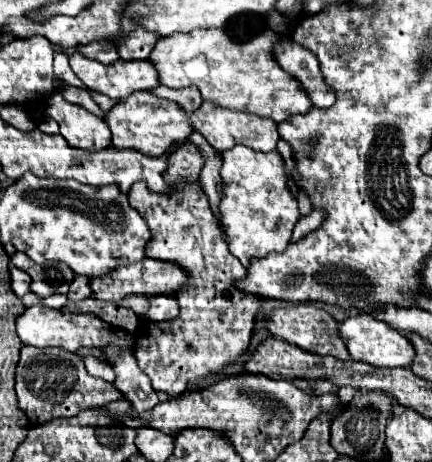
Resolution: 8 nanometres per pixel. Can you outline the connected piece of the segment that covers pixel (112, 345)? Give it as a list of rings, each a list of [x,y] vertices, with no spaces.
[[[39,303],[39,305],[25,309],[25,313],[17,317],[17,333],[23,341],[23,345],[33,345],[33,347],[63,347],[73,353],[77,353],[83,347],[101,349],[107,363],[115,371],[115,387],[123,393],[123,397],[127,401],[131,401],[133,411],[145,413],[159,403],[157,393],[153,391],[153,387],[149,383],[149,377],[137,365],[135,333],[131,333],[131,331],[113,327],[91,313],[63,313],[63,311],[55,311],[55,309],[45,307],[43,303]]]

